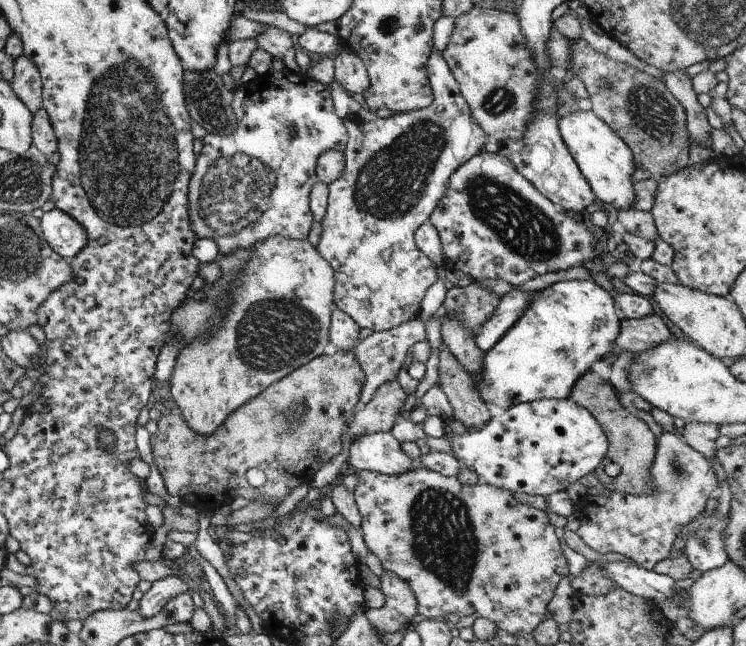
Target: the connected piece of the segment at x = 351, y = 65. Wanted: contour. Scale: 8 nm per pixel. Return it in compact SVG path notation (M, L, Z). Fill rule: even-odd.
M342 49L336 57L334 81L349 94L361 94L368 90L370 80L364 62L346 49Z

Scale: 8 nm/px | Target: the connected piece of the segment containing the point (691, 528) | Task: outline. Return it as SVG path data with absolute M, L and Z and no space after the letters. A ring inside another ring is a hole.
M714 513L707 518L701 514L690 525L684 526L679 536L683 536L686 546L683 551L693 569L710 571L723 566L729 559L723 546L723 530L727 518L719 520Z

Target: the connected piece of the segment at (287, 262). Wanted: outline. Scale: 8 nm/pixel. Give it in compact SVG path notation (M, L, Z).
M275 235L257 244L243 274L232 283L233 304L222 325L210 337L201 337L179 352L170 380L170 392L180 416L194 432L211 436L240 406L264 393L271 385L324 354L335 288L333 267L307 239Z

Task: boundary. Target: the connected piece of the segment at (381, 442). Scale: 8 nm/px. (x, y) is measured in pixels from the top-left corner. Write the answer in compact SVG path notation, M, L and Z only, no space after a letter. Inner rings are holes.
M390 431L352 438L347 463L350 471L366 470L386 475L397 475L416 468L415 462L401 450L401 444Z

